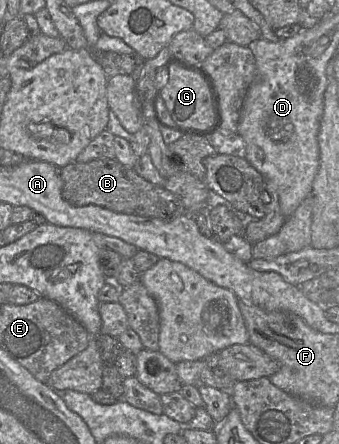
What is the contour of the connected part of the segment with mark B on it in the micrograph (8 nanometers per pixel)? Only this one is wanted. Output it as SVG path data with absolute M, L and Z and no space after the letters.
M99 158L85 163L71 163L59 170L62 198L73 206L97 205L111 211L160 220L174 220L186 214L178 196L162 186L142 178L134 167L127 167L115 158Z

